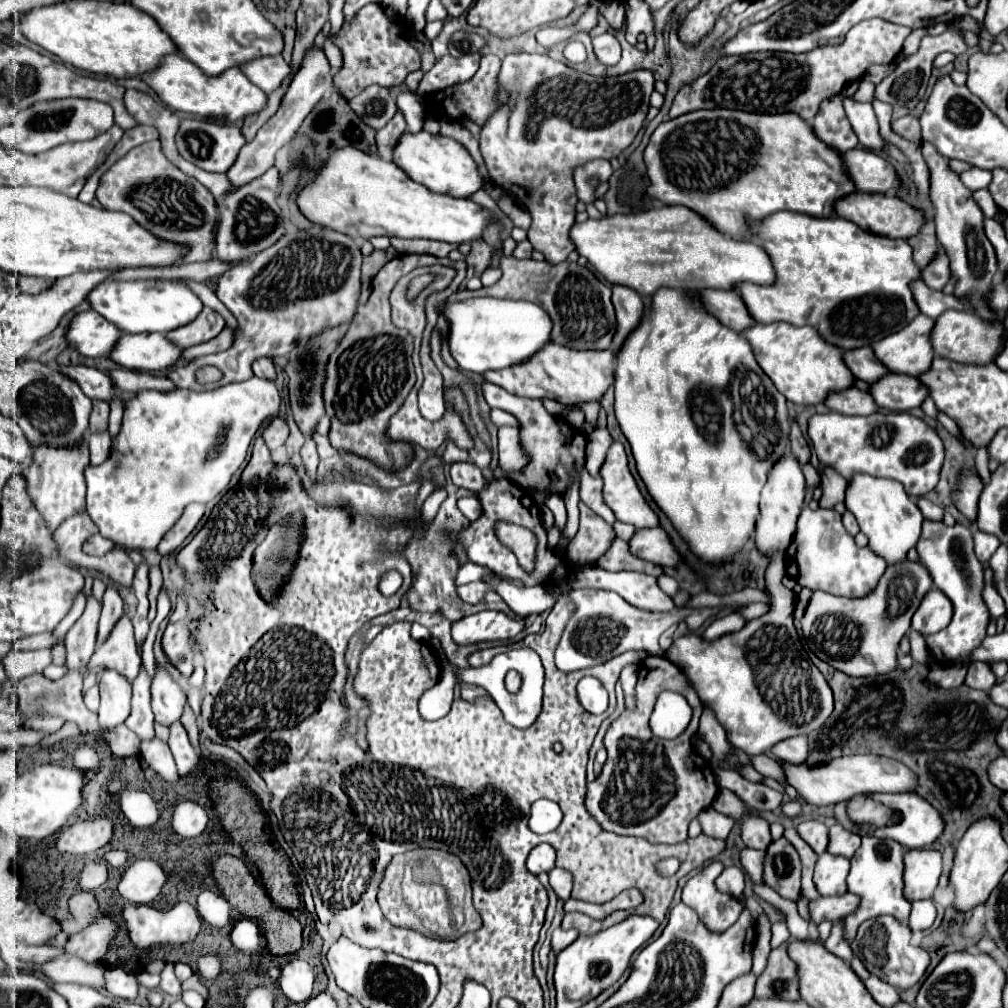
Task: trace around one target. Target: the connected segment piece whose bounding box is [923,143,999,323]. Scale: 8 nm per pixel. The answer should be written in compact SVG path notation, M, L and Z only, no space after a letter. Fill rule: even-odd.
M923 143L923 157L931 169L931 203L935 207L937 239L951 261L951 277L955 279L953 295L971 293L971 299L973 297L977 299L975 315L983 317L983 321L995 323L999 319L995 319L995 315L991 315L991 311L983 307L983 295L991 291L991 283L997 273L995 249L983 231L983 213L977 207L977 203L971 199L971 191L959 181L959 175L949 171L947 157L941 157L935 151L935 147L929 143Z

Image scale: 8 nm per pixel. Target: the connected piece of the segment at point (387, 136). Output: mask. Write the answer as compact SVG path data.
M397 111L397 115L383 129L377 131L377 145L393 147L403 131L405 131L405 119L403 119L401 111Z

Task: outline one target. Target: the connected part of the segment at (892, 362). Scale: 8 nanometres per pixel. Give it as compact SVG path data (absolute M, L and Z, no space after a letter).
M917 315L907 327L879 343L871 343L875 357L891 367L893 373L921 375L931 367L933 347L929 343L929 333L933 329L933 319L927 315Z

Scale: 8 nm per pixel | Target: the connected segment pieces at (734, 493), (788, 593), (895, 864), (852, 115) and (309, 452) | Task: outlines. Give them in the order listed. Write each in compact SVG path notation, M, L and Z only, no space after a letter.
M659 289L653 295L653 305L651 309L645 313L641 325L631 333L631 337L627 337L625 345L621 347L619 355L617 355L617 369L615 369L615 417L619 421L619 427L623 431L623 435L627 437L629 445L631 445L631 453L635 457L635 465L637 465L637 473L643 479L649 495L653 497L653 501L657 503L657 507L667 515L667 519L671 521L671 525L675 527L675 531L683 537L683 541L687 543L689 551L693 555L697 555L703 563L707 565L725 565L725 563L733 563L737 553L745 547L747 539L751 537L753 529L755 529L755 521L759 515L759 495L763 485L767 483L767 475L775 463L777 457L789 453L787 449L787 435L791 429L791 417L789 417L789 409L787 409L787 399L775 389L775 385L771 383L771 379L767 379L767 375L763 373L763 369L757 365L753 353L751 353L751 345L747 343L747 339L743 339L739 333L733 333L731 329L723 327L717 319L713 319L711 315L705 313L705 309L697 307L699 303L693 299L691 301L691 291L677 291L677 289Z
M775 555L765 573L767 587L771 589L773 595L769 603L771 611L761 619L749 621L739 633L723 635L715 643L705 643L701 637L687 635L683 639L677 639L673 647L667 651L667 659L671 659L679 669L683 669L689 675L691 685L697 689L701 701L715 711L719 723L727 731L729 743L743 749L747 755L767 753L775 743L783 739L795 735L809 735L811 731L821 729L833 711L833 691L823 679L823 675L809 661L797 635L797 629L793 625L795 593L781 585L783 575L785 575L783 557Z
M863 837L861 847L851 857L851 869L847 875L847 891L861 899L857 911L841 919L843 939L847 939L849 943L855 939L859 925L867 919L891 915L899 923L907 923L911 903L903 897L903 847L899 843L883 843L875 837Z
M845 97L843 107L847 113L847 119L851 121L851 125L859 137L859 143L863 143L863 147L867 147L871 151L885 151L887 143L879 135L877 117L875 117L871 103L859 103L851 97Z
M307 439L307 443L303 445L303 449L301 449L301 459L303 459L303 465L305 465L305 473L307 473L309 479L311 479L311 485L315 485L315 481L317 481L319 455L317 455L315 443L313 443L311 439Z

